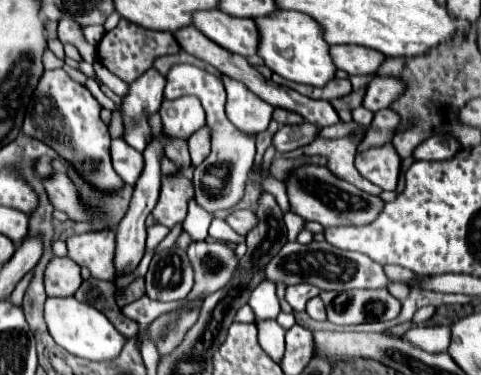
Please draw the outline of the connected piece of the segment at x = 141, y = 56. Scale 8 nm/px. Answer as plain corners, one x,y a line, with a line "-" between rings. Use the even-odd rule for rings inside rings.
121,17
119,25
113,31
107,31
103,35
103,39
97,45
97,55
99,55
99,63
103,67
107,67
113,75
117,75
119,79
123,79
125,83
135,81
137,77
141,77
153,63
155,57
159,55
171,55
171,53
179,53
179,43
173,37
173,33
163,33
163,31
151,31
151,29
143,29
127,19

